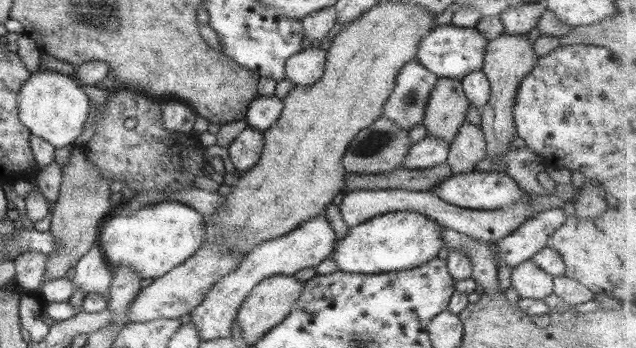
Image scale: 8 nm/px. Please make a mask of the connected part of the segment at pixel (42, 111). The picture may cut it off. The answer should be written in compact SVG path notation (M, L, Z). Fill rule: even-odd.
M37 70L23 84L17 95L18 116L21 123L37 137L54 148L73 145L83 133L83 125L91 111L91 99L71 76L54 71Z

